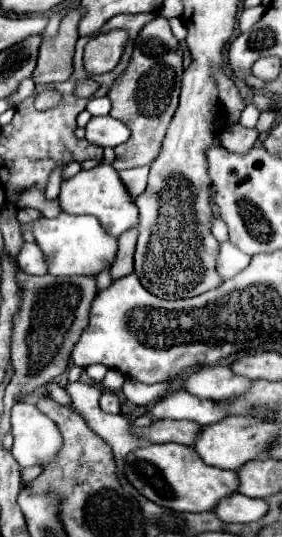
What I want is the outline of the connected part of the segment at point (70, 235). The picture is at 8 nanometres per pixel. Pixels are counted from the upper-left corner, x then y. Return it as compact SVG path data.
M59 214L57 218L39 218L31 224L31 232L45 254L49 274L53 276L97 276L115 262L117 238L107 234L95 216Z

